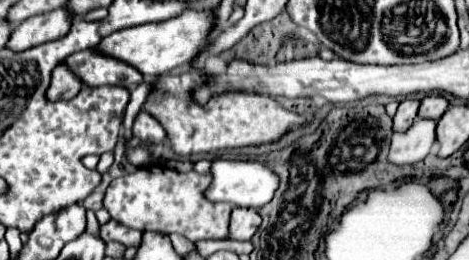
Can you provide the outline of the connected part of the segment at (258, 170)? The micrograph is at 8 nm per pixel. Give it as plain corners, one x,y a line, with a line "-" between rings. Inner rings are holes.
217,159
211,167
213,183
207,189
209,201
227,201
237,207
253,207
261,209
265,203
269,203
279,187
279,177
275,171
271,171
267,165
259,161
229,161
229,159

